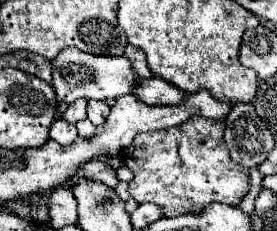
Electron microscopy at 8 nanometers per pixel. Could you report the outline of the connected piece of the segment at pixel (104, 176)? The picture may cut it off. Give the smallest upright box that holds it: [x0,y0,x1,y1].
[62,159,118,189]

